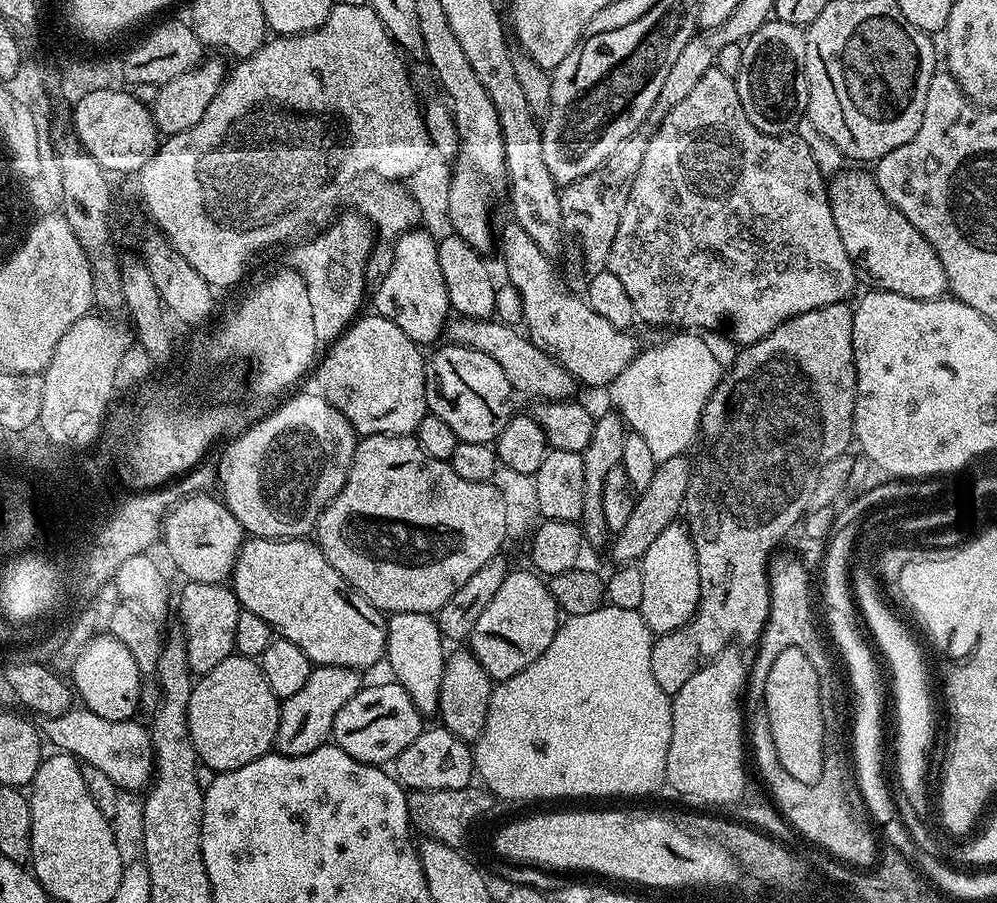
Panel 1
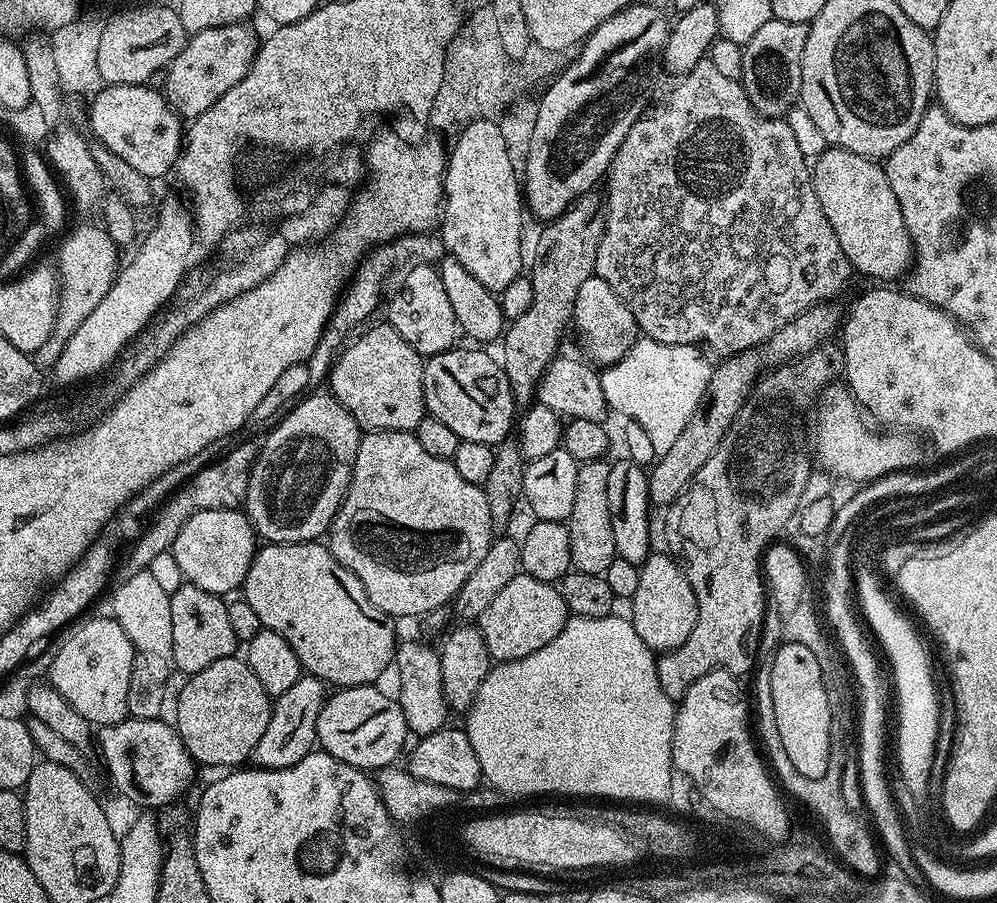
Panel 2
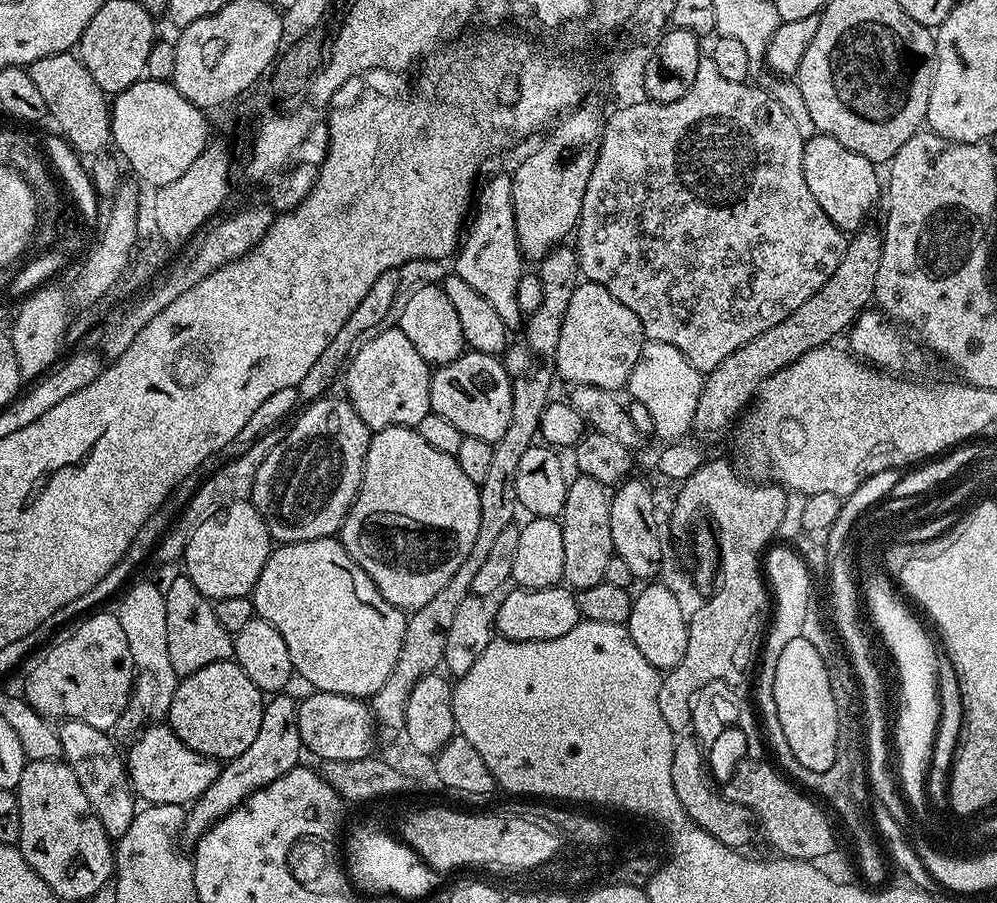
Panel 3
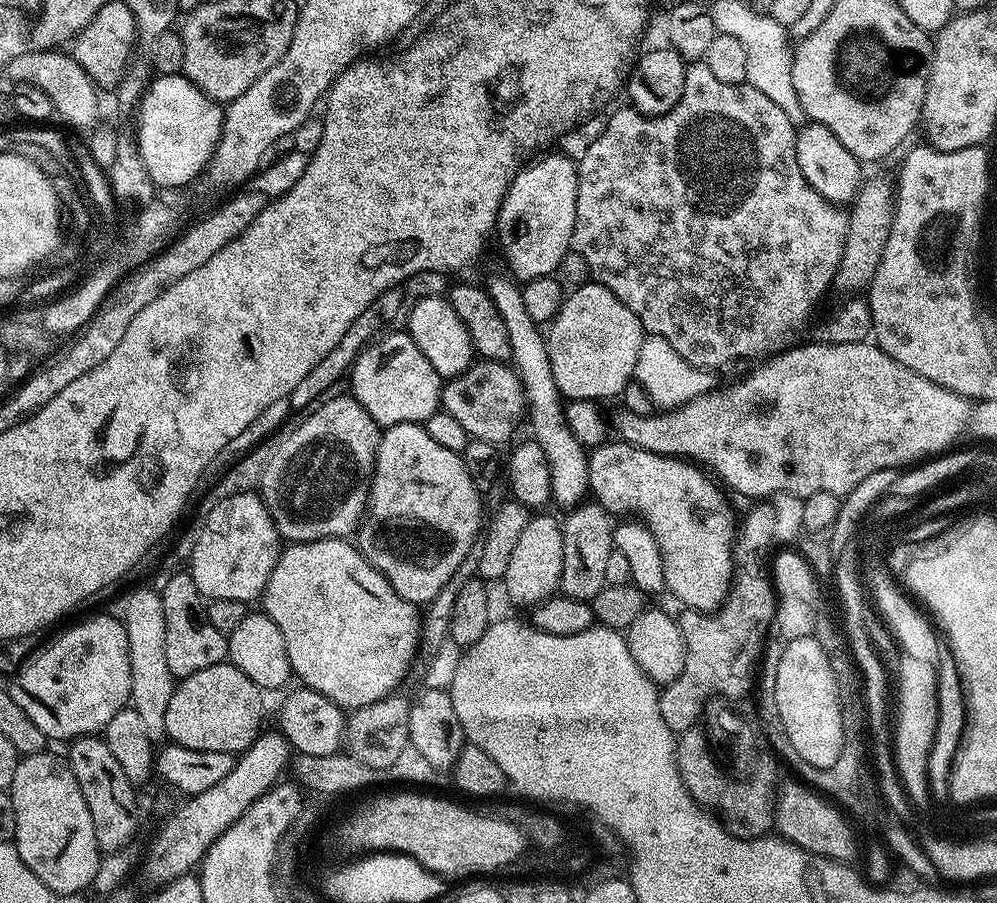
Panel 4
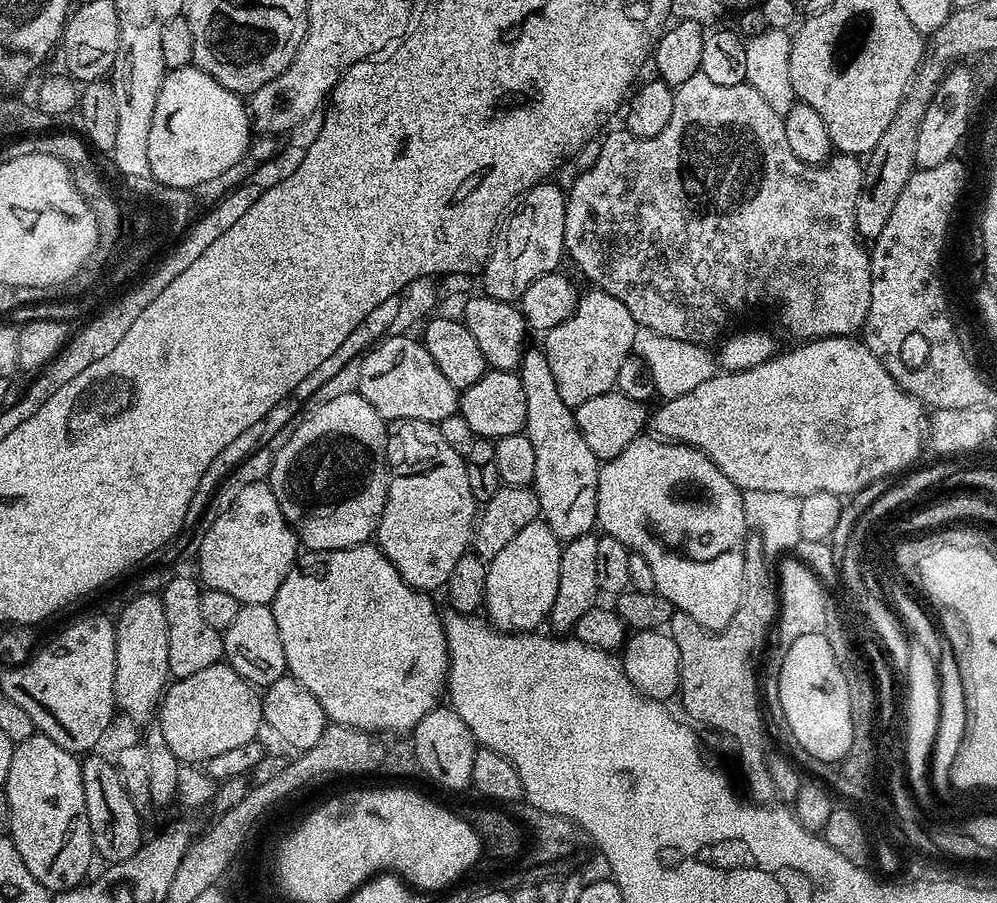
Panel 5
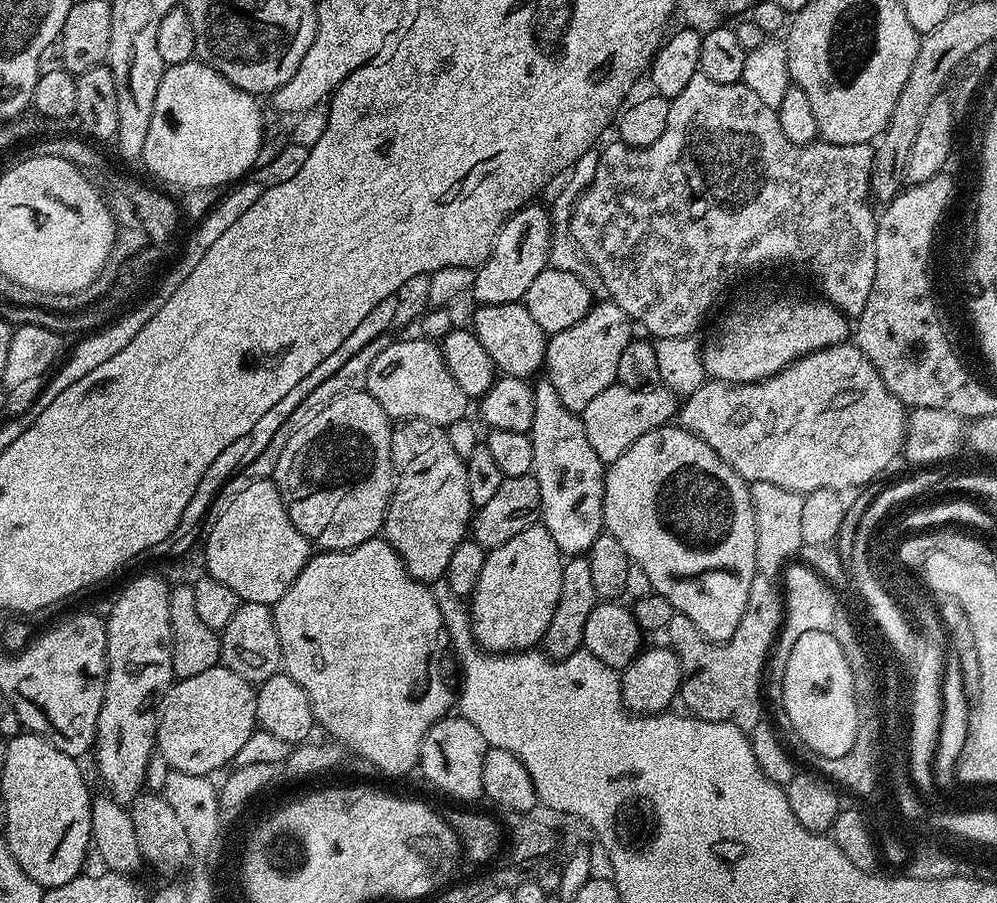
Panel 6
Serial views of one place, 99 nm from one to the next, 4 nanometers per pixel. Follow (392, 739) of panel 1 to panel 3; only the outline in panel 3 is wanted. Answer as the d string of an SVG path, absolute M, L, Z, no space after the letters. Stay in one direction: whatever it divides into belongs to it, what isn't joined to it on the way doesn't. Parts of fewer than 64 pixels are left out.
M309 691L309 696L299 701L296 725L301 745L308 748L321 761L361 759L373 751L374 721L369 705L363 699L343 696L333 692Z

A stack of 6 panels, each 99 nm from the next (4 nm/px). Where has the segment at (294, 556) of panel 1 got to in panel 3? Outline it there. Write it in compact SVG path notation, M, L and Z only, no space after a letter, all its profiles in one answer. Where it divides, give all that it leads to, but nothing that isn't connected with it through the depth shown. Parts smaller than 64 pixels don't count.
M327 536L273 547L266 566L262 566L262 574L258 574L250 599L255 615L270 622L270 626L286 638L293 673L312 684L308 686L317 692L371 698L382 690L386 678L390 678L390 670L394 670L394 662L398 662L398 650L402 650L402 638L408 625L405 609L395 608L382 598L378 586L374 586L366 570L350 558L339 539Z

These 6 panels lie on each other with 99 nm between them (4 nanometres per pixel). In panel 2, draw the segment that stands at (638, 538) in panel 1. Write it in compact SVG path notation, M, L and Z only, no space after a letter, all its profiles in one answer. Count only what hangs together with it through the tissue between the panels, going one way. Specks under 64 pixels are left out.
M836 302L815 304L804 312L799 312L786 326L782 326L769 340L755 348L736 352L733 356L721 359L712 370L712 381L708 384L708 394L699 412L686 422L686 430L678 434L674 446L666 450L651 465L648 472L648 498L653 505L671 506L676 499L684 495L691 484L694 474L702 470L702 462L716 454L722 438L731 430L731 424L742 410L745 400L751 395L758 380L769 370L779 368L789 361L796 361L801 356L814 351L829 338L837 335L842 324L842 308Z

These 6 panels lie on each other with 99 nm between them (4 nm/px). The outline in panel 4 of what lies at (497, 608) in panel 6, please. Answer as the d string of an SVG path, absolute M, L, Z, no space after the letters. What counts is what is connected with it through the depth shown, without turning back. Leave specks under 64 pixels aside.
M536 514L531 517L526 526L526 530L522 530L522 538L518 538L518 546L514 546L514 554L510 554L510 566L506 566L506 574L502 581L502 587L508 591L508 596L516 604L529 604L529 606L535 606L551 597L553 593L560 587L560 575L562 574L562 534L564 533L561 521L555 520L552 516L540 516L544 514Z

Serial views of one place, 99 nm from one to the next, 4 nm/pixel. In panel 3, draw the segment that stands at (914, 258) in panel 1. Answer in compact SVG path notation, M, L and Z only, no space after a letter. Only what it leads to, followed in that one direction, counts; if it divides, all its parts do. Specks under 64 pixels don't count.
M817 134L805 139L804 153L802 154L802 174L806 174L806 186L810 186L810 194L814 194L814 202L826 210L826 218L834 222L841 232L845 234L855 234L865 227L868 215L872 212L872 207L876 204L876 199L882 196L882 176L878 173L877 165L872 161L862 158L862 154L854 154L854 150L846 150L842 142L834 138Z

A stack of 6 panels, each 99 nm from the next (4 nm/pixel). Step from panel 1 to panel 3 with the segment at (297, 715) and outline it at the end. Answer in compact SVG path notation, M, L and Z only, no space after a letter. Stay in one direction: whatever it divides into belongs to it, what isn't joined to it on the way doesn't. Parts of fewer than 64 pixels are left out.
M276 694L265 703L262 714L262 730L258 730L258 738L254 738L247 750L242 750L234 759L227 761L221 767L218 778L199 798L192 801L187 809L188 817L182 824L182 836L189 842L195 842L221 820L232 808L237 808L246 797L254 794L262 786L270 786L278 778L282 778L290 770L301 763L302 745L298 726L296 725L297 701L291 700L288 694Z

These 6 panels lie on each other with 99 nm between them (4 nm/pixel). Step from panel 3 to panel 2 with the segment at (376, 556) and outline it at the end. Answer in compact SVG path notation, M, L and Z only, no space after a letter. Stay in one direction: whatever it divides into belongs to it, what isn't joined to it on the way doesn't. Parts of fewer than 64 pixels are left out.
M365 431L360 437L358 454L354 458L354 470L352 471L352 481L348 487L348 492L344 495L342 506L338 510L336 517L332 519L332 527L326 533L326 546L334 554L334 558L346 570L350 570L362 582L370 602L378 606L387 616L399 618L399 616L420 616L427 617L428 613L436 608L444 608L448 603L455 601L458 590L474 574L474 569L478 567L478 562L486 558L486 550L490 550L494 539L494 525L490 514L490 502L486 498L483 487L474 482L466 482L462 474L452 464L451 460L434 458L434 454L428 453L418 442L418 438L412 432L370 432Z

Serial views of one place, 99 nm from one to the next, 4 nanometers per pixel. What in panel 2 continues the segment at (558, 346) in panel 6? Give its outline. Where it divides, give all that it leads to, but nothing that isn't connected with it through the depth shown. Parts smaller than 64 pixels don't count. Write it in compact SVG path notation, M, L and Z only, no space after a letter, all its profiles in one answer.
M595 274L586 278L586 282L582 282L578 289L572 318L574 328L580 331L584 339L584 348L589 356L587 359L596 366L617 364L641 335L634 314L630 314L626 302L622 302L622 298L618 298L618 294L614 294L614 290L610 290L610 286L606 286L606 282L602 282L602 278Z

